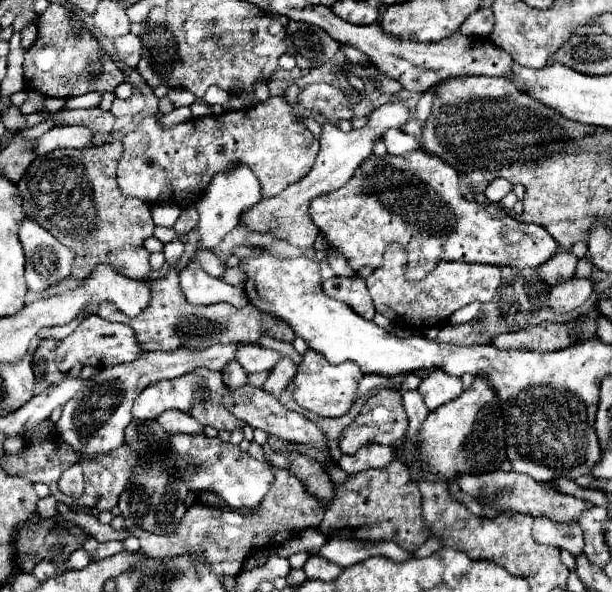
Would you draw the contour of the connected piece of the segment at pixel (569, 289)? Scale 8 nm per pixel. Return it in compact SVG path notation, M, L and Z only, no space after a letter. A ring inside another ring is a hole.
M570 278L568 282L550 288L550 308L556 314L568 314L582 306L590 298L592 290L594 286L588 278Z

